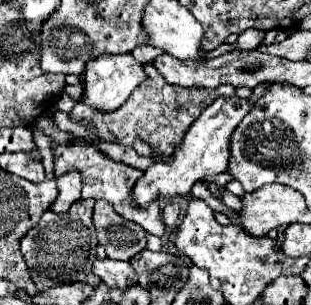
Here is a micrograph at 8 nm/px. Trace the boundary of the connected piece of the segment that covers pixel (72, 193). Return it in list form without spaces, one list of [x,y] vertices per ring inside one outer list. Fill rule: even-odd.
[[[69,171],[65,175],[61,175],[57,179],[57,189],[59,189],[59,195],[57,195],[57,201],[51,205],[51,211],[55,213],[65,213],[69,211],[69,207],[81,199],[81,187],[83,187],[83,179],[81,179],[81,173],[77,171]]]

